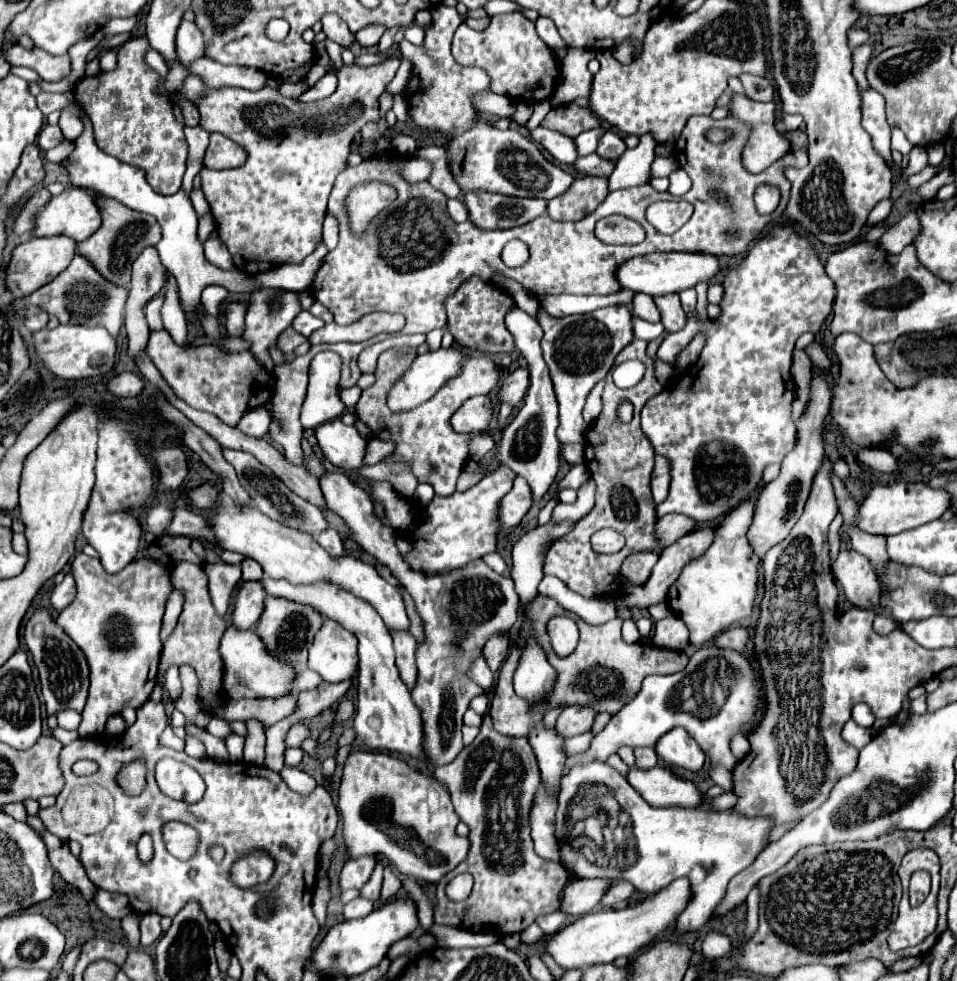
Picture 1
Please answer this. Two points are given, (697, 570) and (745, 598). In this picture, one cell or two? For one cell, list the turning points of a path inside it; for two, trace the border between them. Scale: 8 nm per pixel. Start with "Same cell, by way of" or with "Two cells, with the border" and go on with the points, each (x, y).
Same cell, by way of (722, 588)

